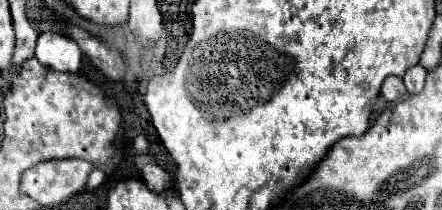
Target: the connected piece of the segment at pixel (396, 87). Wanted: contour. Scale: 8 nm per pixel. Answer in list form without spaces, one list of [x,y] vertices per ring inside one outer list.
[[[387,77],[383,81],[383,87],[381,87],[381,95],[387,99],[387,101],[399,101],[407,95],[405,91],[405,85],[403,85],[403,79],[399,77]]]

